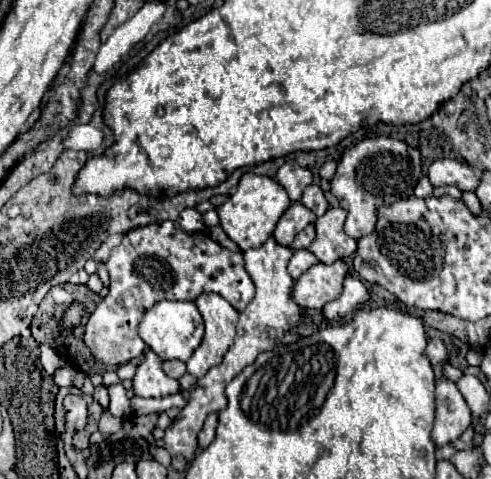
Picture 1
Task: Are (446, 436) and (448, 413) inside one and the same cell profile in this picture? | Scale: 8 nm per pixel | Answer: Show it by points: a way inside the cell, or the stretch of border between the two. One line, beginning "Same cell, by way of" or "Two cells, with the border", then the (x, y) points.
Same cell, by way of (441, 425)

